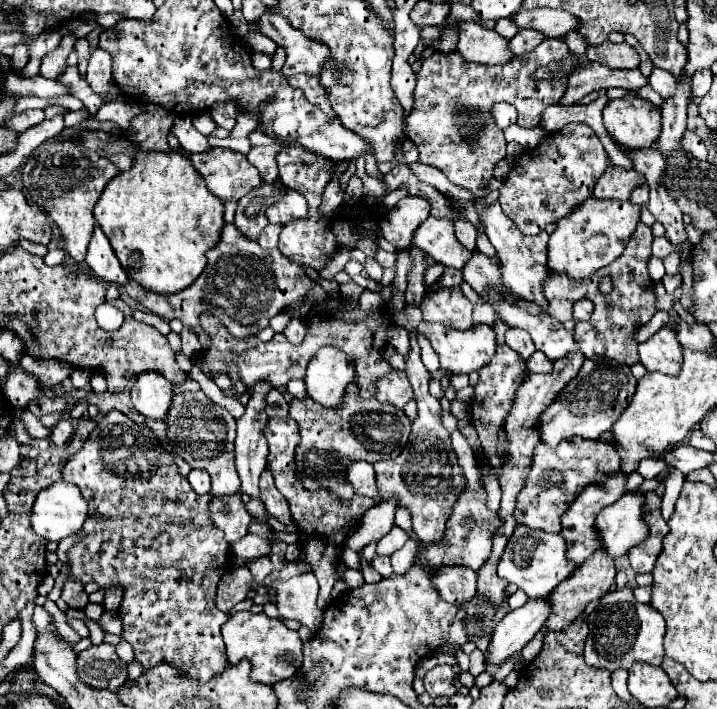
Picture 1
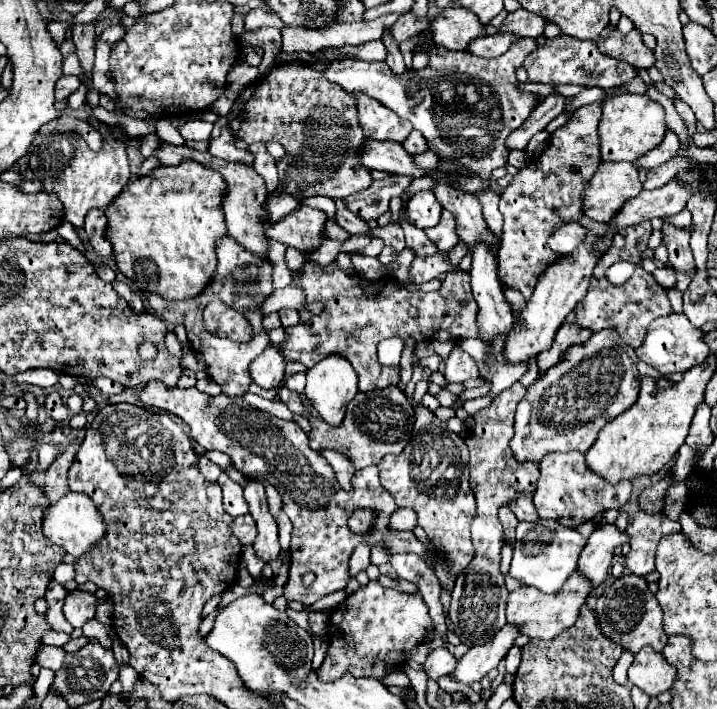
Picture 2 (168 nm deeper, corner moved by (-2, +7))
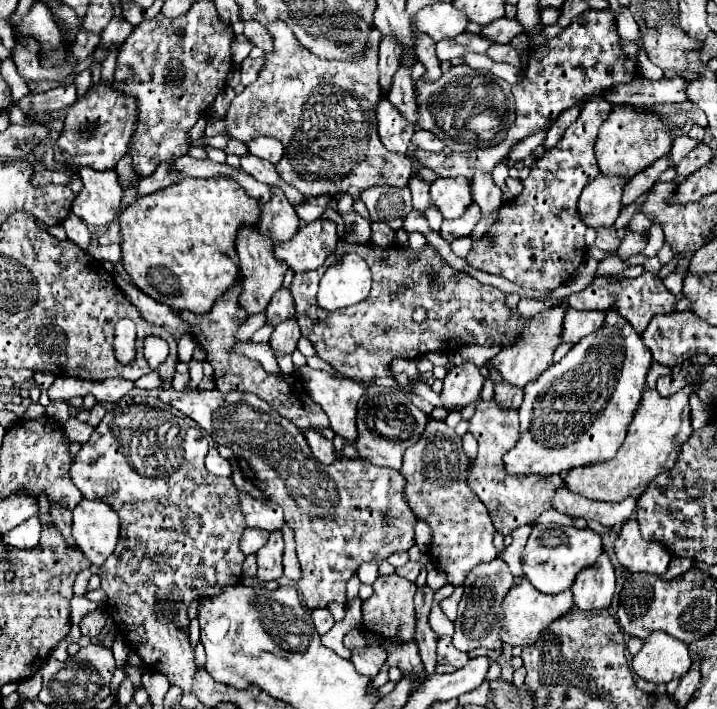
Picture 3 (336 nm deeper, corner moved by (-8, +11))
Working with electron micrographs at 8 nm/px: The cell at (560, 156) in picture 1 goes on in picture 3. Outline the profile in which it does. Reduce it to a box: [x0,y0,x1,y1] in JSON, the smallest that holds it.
[470,98,612,290]

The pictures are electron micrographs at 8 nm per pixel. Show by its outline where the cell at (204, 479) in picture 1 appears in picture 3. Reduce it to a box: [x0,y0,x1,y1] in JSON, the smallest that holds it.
[206,448,232,476]

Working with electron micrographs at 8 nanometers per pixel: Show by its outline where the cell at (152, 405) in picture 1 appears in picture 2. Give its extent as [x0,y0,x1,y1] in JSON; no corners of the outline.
[138,380,440,606]

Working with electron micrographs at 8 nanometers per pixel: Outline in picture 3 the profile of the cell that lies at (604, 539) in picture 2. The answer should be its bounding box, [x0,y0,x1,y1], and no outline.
[572,552,616,610]

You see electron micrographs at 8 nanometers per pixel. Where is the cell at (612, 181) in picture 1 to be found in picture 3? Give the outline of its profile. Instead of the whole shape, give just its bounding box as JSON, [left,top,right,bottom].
[578,176,624,228]

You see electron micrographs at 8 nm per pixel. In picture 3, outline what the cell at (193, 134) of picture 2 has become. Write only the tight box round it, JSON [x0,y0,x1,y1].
[206,22,412,196]

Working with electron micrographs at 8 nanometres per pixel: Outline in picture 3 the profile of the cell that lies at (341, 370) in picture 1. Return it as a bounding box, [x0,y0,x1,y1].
[296,366,366,442]

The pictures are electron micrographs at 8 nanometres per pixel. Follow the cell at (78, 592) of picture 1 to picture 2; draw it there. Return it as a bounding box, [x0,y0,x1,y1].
[64,590,98,628]

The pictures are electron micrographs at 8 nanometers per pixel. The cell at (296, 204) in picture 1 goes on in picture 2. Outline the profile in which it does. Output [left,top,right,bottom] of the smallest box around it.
[266,206,324,252]

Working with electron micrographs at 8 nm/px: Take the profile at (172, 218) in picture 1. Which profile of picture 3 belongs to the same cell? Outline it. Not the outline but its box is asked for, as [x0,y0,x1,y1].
[122,178,260,312]

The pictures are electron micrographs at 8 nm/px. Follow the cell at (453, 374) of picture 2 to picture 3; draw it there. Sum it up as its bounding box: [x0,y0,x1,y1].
[440,362,484,412]

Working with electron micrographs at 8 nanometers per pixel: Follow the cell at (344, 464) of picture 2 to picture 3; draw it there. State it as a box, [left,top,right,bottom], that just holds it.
[304,430,336,464]

